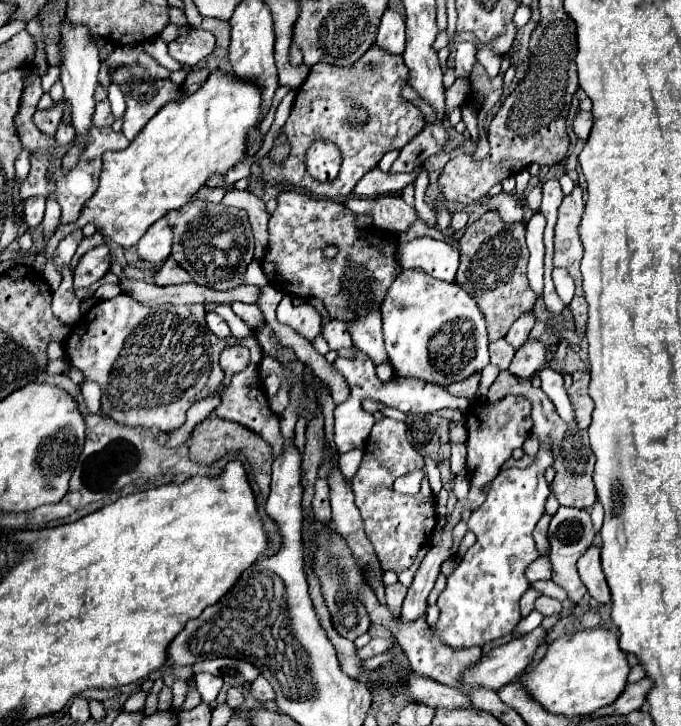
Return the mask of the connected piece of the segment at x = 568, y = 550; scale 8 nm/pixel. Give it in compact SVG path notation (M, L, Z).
M560 506L560 510L556 512L556 516L550 522L550 544L552 544L552 552L550 552L550 562L552 562L552 580L562 586L568 592L568 598L578 604L582 600L582 596L586 594L586 586L582 584L578 570L576 570L576 562L578 558L592 546L594 542L594 528L590 522L590 514L586 510L580 508L566 508Z

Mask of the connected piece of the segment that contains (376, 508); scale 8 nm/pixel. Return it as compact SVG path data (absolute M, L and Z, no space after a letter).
M384 418L376 422L366 442L362 464L356 476L352 478L352 486L356 494L356 506L364 520L364 532L372 542L384 570L402 572L404 568L408 568L414 562L420 546L430 542L432 530L436 526L436 514L434 514L436 496L430 490L426 474L422 478L422 488L416 496L404 496L394 492L392 488L398 476L412 470L424 470L424 458L410 444L406 434L406 424L396 422L392 418Z

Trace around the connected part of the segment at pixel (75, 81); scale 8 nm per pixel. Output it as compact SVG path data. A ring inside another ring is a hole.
M62 20L60 26L60 50L62 50L62 60L60 60L60 80L64 84L64 98L70 106L70 114L72 114L72 126L76 128L76 138L82 142L80 146L72 148L72 152L68 152L68 156L64 156L62 166L64 170L72 168L72 164L76 164L78 156L80 156L80 148L84 146L84 140L88 136L88 130L92 126L92 114L94 114L94 90L98 86L98 72L100 72L100 56L98 56L98 48L94 44L94 36L92 32L84 26L72 26L68 20Z

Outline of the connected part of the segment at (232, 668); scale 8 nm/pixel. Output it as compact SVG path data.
M214 658L198 662L194 666L194 672L210 672L214 676L220 676L228 686L242 686L244 682L254 682L260 674L260 670L250 662L236 658Z

